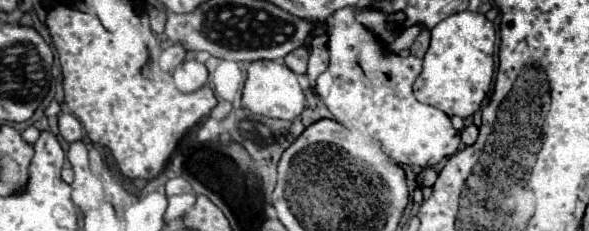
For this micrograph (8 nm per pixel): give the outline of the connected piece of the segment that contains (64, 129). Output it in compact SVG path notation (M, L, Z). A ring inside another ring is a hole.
M59 114L59 134L67 142L75 142L83 138L83 128L81 122L73 114Z

